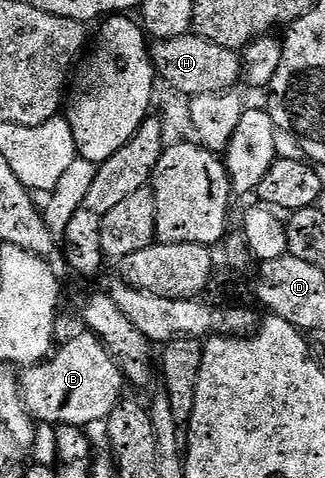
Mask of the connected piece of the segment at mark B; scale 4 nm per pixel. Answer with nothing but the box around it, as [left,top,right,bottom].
[21,330,124,428]

